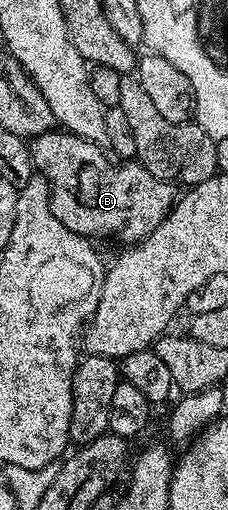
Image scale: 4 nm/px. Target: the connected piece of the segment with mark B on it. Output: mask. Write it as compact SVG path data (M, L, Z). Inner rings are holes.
M66 131L43 133L40 137L30 138L29 144L31 164L38 176L47 180L53 215L57 215L57 219L61 219L69 231L82 233L88 239L116 237L119 241L127 241L123 243L138 243L167 218L177 200L177 189L172 182L157 179L157 175L149 175L149 171L145 171L138 160L127 159L120 163L112 159L102 144L86 141Z

